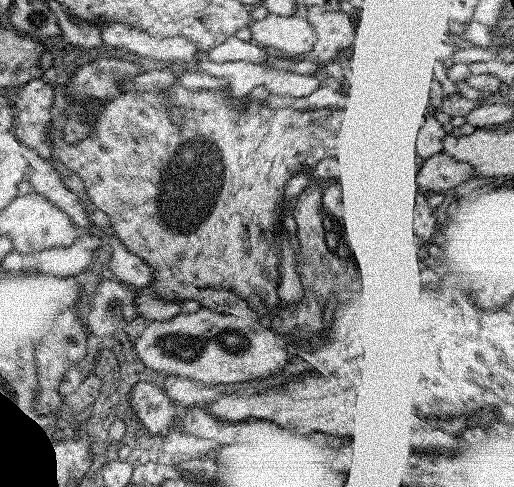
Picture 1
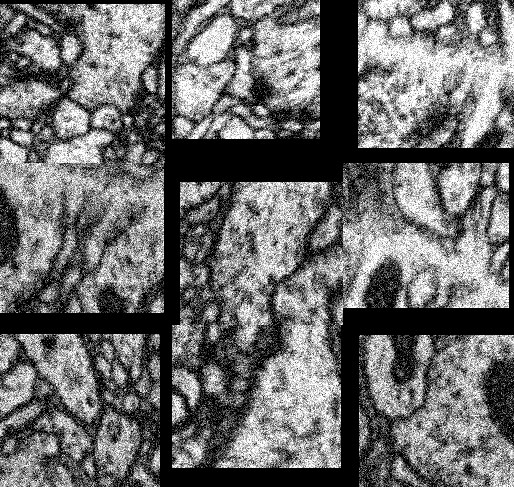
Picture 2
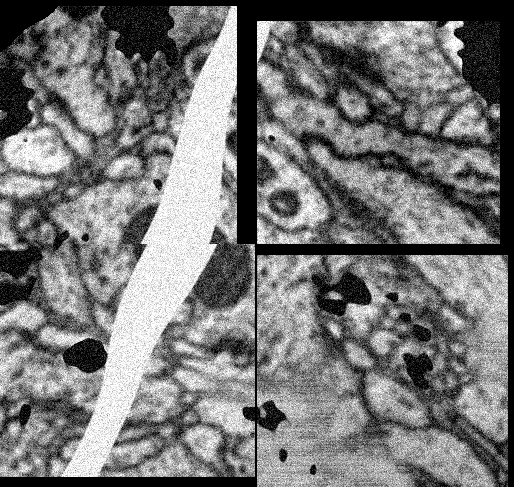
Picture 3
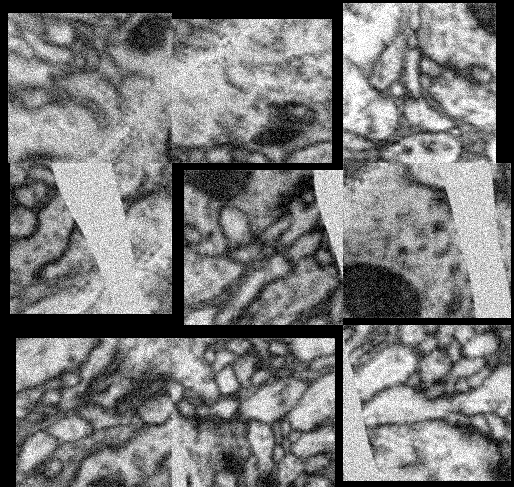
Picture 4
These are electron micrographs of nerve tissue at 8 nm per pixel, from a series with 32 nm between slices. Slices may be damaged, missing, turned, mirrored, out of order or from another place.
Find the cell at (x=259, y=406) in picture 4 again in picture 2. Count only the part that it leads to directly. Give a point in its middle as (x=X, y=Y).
(x=70, y=119)

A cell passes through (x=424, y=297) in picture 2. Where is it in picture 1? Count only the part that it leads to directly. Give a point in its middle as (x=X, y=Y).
(x=150, y=306)

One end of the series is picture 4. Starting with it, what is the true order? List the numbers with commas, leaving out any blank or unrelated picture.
4, 3, 1, 2

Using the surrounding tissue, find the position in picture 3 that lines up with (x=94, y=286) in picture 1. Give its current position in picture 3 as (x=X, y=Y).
(x=113, y=138)

